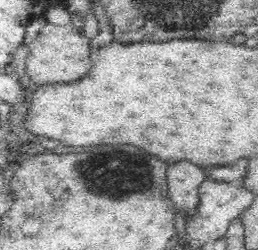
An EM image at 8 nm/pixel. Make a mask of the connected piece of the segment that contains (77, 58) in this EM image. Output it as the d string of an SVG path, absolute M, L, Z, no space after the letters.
M47 23L36 39L27 46L28 54L24 61L26 74L31 82L35 82L39 86L71 84L71 82L81 80L91 70L89 42L90 39L84 37L83 32L78 32L78 29L72 24L54 26Z

